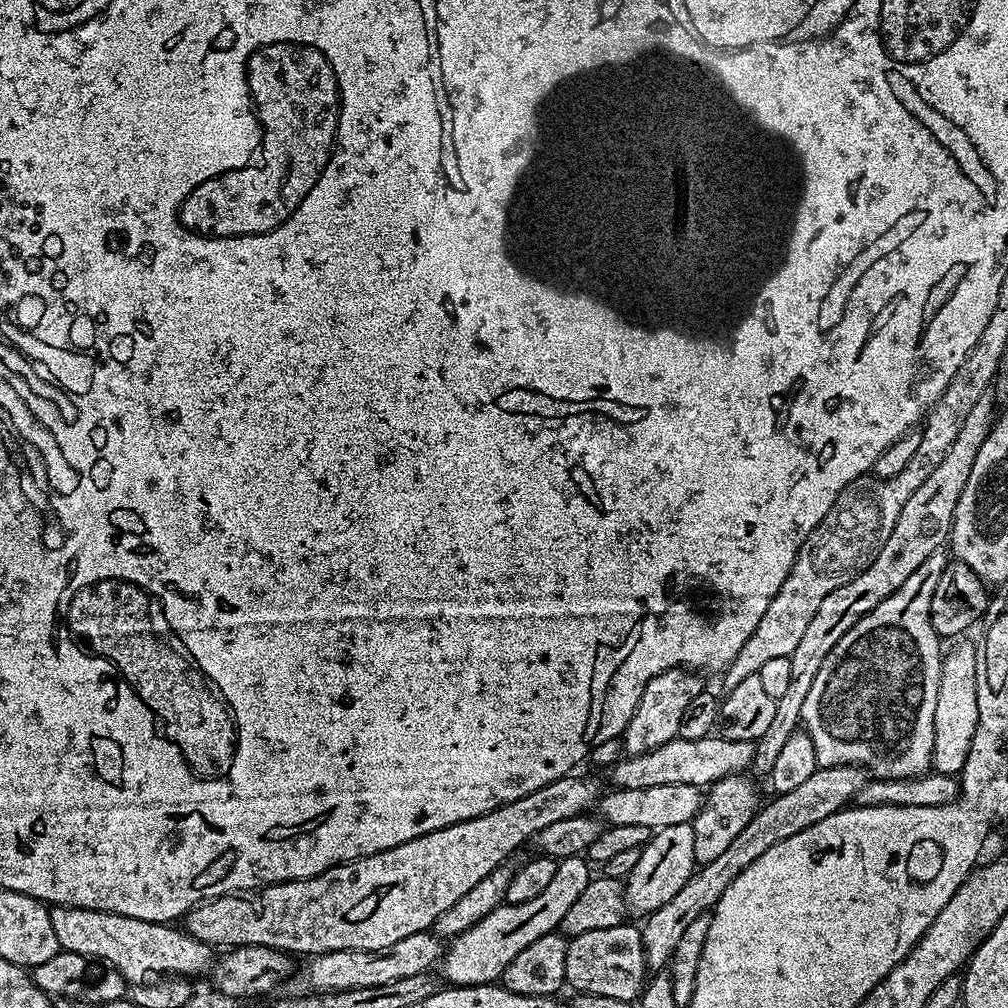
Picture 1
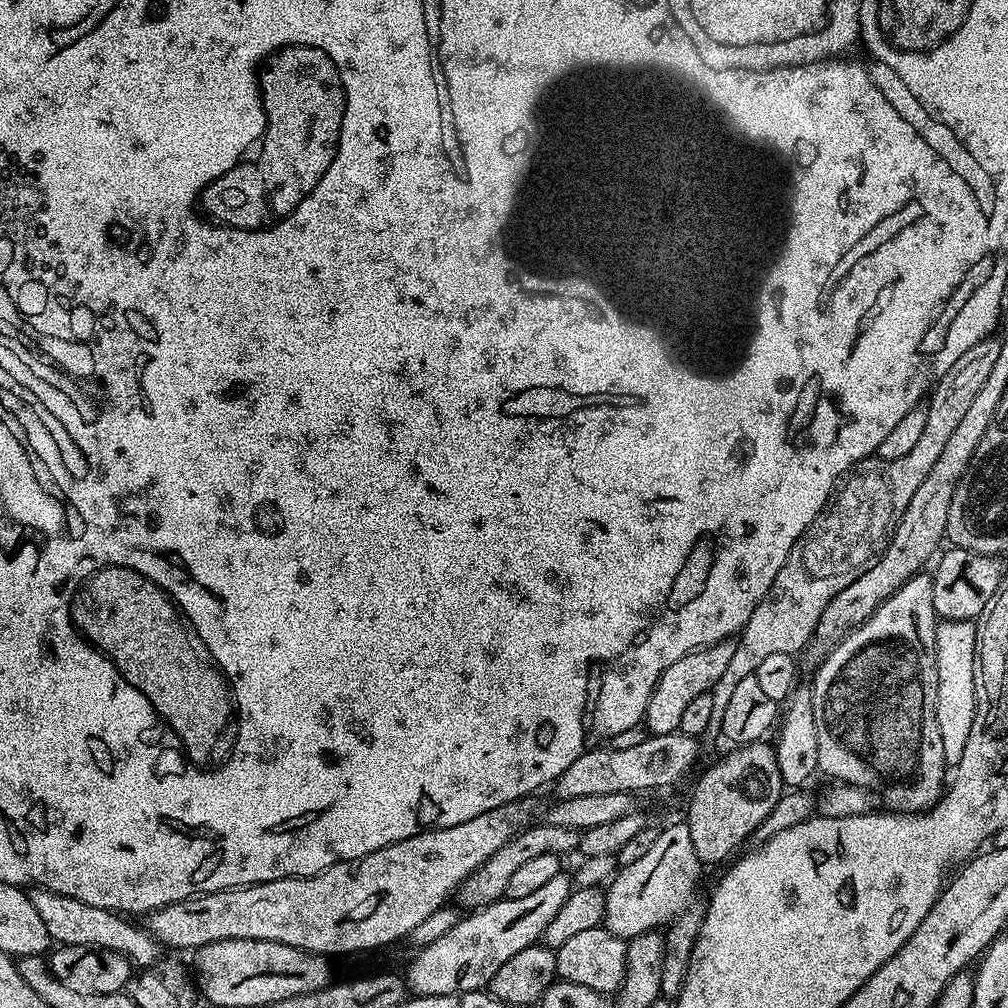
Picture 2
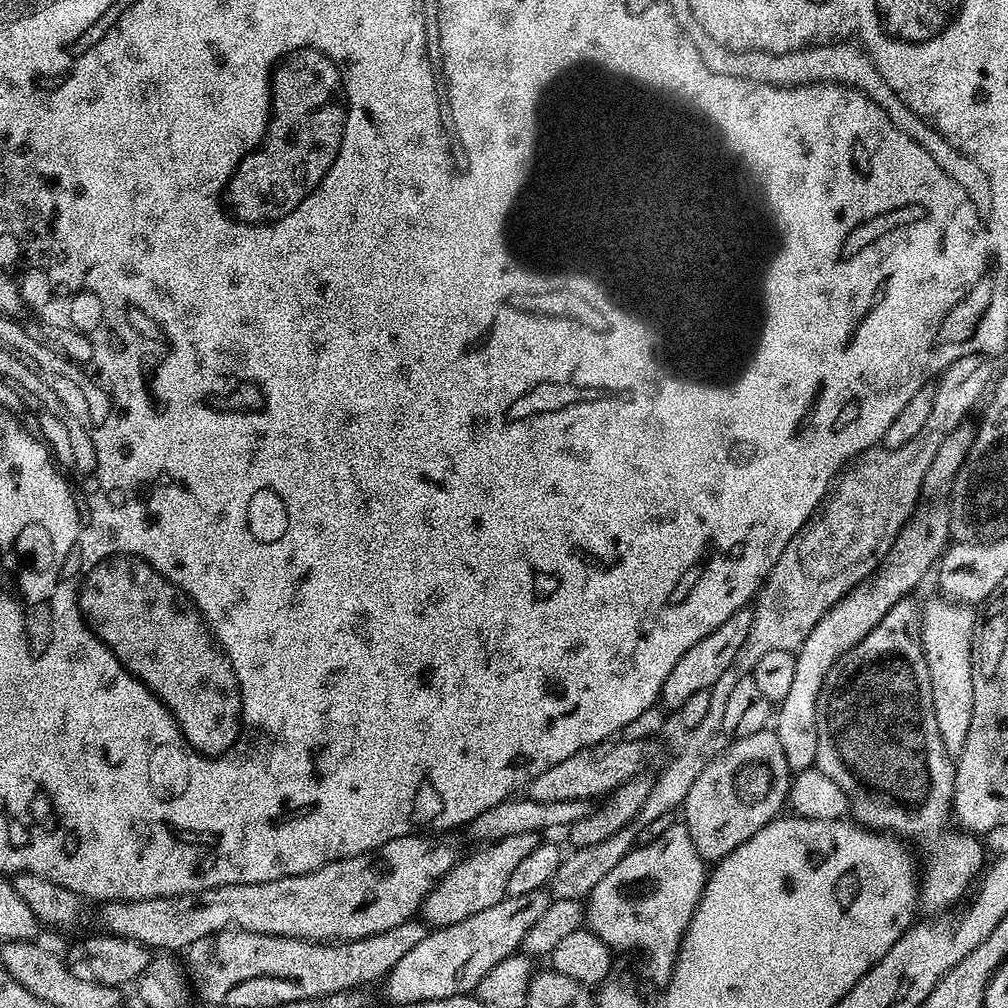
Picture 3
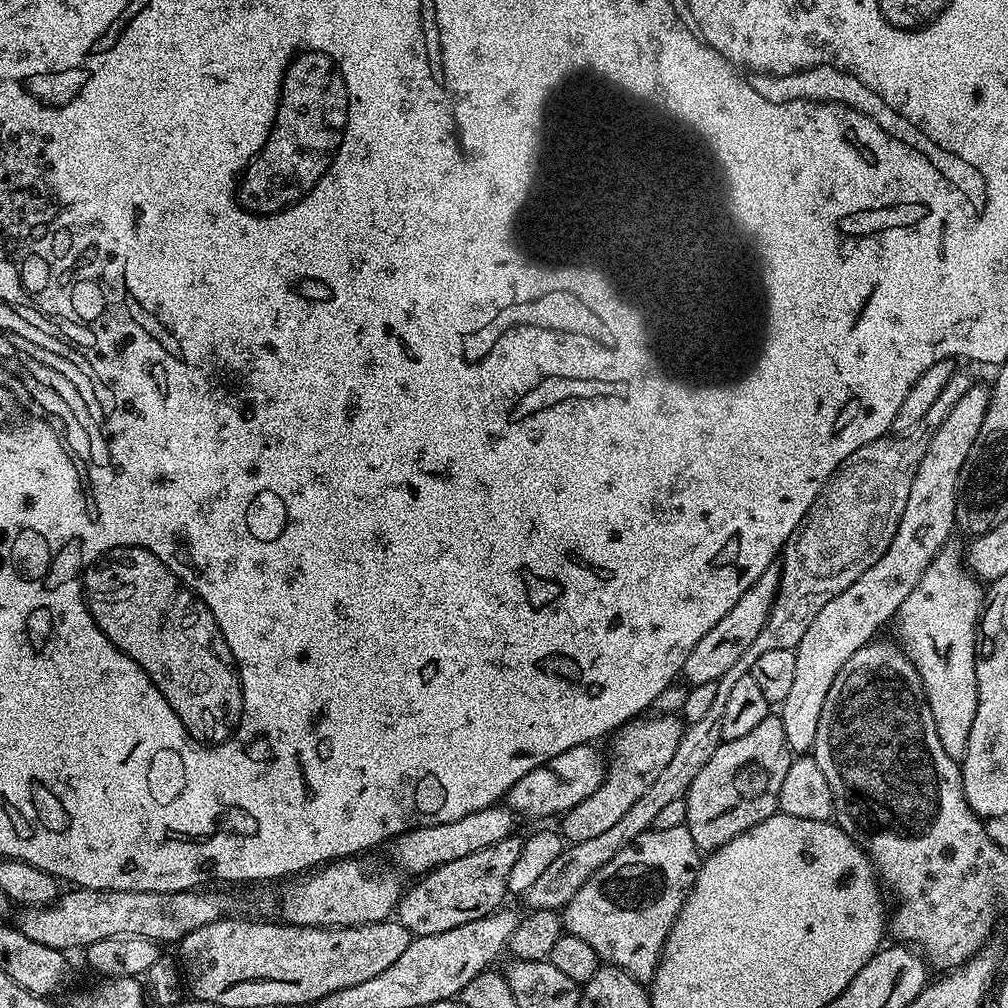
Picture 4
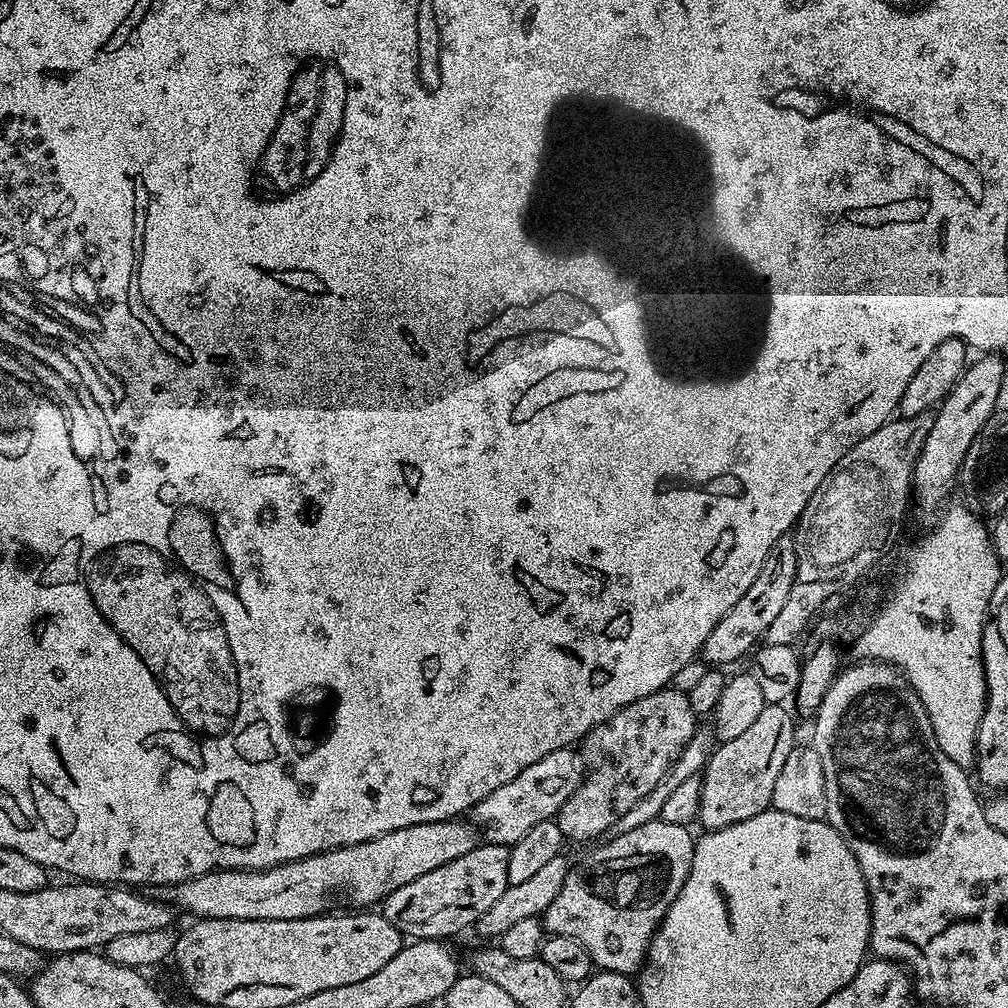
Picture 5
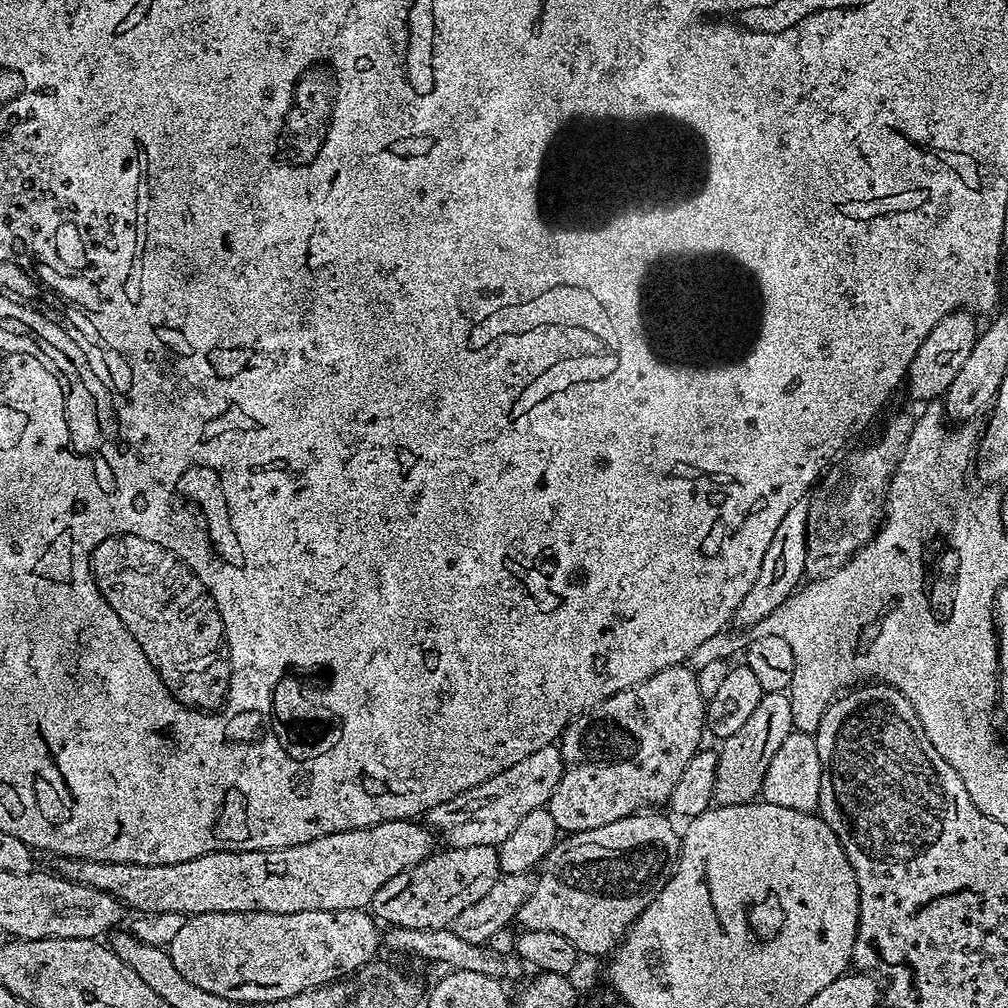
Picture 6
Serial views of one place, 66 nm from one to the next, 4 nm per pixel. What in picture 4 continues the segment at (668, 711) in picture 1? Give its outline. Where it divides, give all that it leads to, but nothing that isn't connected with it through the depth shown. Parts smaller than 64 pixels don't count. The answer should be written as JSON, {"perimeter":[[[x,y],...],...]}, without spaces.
{"perimeter":[[[774,562],[757,578],[754,586],[750,586],[750,590],[746,590],[746,594],[742,594],[742,598],[738,598],[738,602],[734,602],[730,610],[726,610],[726,615],[718,621],[718,626],[708,631],[699,640],[698,646],[690,650],[690,658],[686,658],[683,670],[683,675],[688,676],[686,680],[689,685],[715,684],[722,678],[722,674],[726,674],[726,670],[730,670],[730,666],[734,666],[734,662],[738,662],[738,658],[742,658],[750,642],[754,642],[754,638],[758,638],[762,631],[762,626],[766,626],[766,618],[774,606],[774,598],[779,589],[780,566]]]}

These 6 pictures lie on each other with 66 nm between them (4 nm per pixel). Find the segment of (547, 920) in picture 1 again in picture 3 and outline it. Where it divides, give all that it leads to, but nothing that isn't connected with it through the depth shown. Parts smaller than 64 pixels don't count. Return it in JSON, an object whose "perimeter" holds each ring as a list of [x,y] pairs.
{"perimeter":[[[544,890],[508,896],[490,906],[490,910],[482,910],[482,914],[474,914],[445,928],[432,928],[384,977],[385,998],[392,1004],[415,1006],[418,1002],[475,993],[478,982],[482,982],[482,977],[492,967],[498,966],[502,958],[517,955],[526,930],[546,914],[549,903],[549,893]]]}

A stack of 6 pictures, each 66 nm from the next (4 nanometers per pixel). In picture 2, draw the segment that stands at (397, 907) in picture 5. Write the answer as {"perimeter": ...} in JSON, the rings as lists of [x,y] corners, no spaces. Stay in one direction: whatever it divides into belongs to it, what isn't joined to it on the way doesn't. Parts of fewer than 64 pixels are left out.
{"perimeter":[[[543,822],[536,823],[517,831],[512,840],[506,842],[506,846],[502,846],[502,850],[490,854],[490,858],[486,858],[486,862],[482,862],[482,866],[478,866],[478,870],[474,870],[474,874],[470,874],[470,878],[466,878],[466,882],[460,884],[458,900],[460,896],[461,905],[459,904],[459,907],[461,909],[475,910],[484,908],[486,905],[493,904],[494,901],[501,899],[512,875],[527,861],[538,858],[542,854],[554,854],[564,858],[567,857],[567,852],[573,851],[575,853],[579,849],[579,832],[575,832],[566,826],[554,826]]]}

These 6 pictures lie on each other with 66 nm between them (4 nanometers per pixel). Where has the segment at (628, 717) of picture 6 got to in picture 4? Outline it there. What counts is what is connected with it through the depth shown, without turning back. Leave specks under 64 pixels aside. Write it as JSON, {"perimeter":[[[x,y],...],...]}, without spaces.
{"perimeter":[[[644,714],[617,728],[611,737],[612,756],[610,752],[602,786],[598,786],[588,798],[578,802],[578,806],[574,806],[559,817],[558,831],[565,841],[568,844],[581,844],[597,834],[603,834],[605,830],[610,830],[610,826],[614,826],[614,822],[618,822],[618,818],[622,818],[622,814],[626,814],[626,810],[630,810],[630,806],[634,806],[634,802],[638,802],[638,798],[642,798],[642,794],[650,790],[654,778],[658,778],[658,774],[662,774],[662,770],[670,763],[670,758],[674,758],[674,750],[678,750],[678,742],[682,738],[685,727],[685,721],[679,715]]]}

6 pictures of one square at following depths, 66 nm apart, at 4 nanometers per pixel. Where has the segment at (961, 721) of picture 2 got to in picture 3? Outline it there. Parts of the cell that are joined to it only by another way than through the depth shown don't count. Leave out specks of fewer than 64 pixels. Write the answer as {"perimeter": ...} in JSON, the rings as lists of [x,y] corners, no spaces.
{"perimeter":[[[947,598],[923,601],[920,614],[922,643],[926,654],[926,666],[930,666],[930,686],[934,698],[934,718],[938,718],[938,734],[942,734],[942,746],[946,746],[949,756],[960,755],[960,748],[966,746],[966,733],[970,730],[970,718],[974,706],[974,686],[972,685],[972,646],[978,616],[967,604],[957,604]]]}

